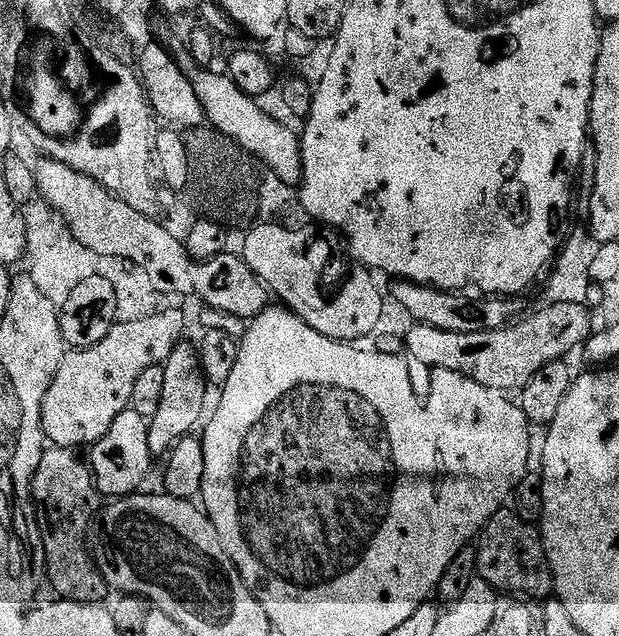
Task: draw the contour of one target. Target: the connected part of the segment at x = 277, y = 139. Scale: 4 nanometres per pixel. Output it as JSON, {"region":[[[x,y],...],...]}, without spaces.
{"region":[[[188,55],[176,57],[178,66],[193,83],[195,94],[205,111],[205,119],[217,131],[234,140],[250,157],[263,160],[276,175],[280,183],[298,187],[302,176],[301,142],[298,133],[294,133],[280,124],[273,116],[268,116],[260,108],[258,101],[244,93],[228,74],[215,72],[209,68],[196,66]]]}

